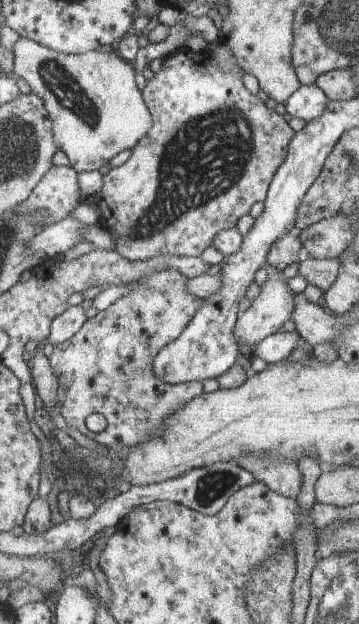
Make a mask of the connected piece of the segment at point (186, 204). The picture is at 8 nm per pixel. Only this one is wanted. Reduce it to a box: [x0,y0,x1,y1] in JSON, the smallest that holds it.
[88,47,295,261]

